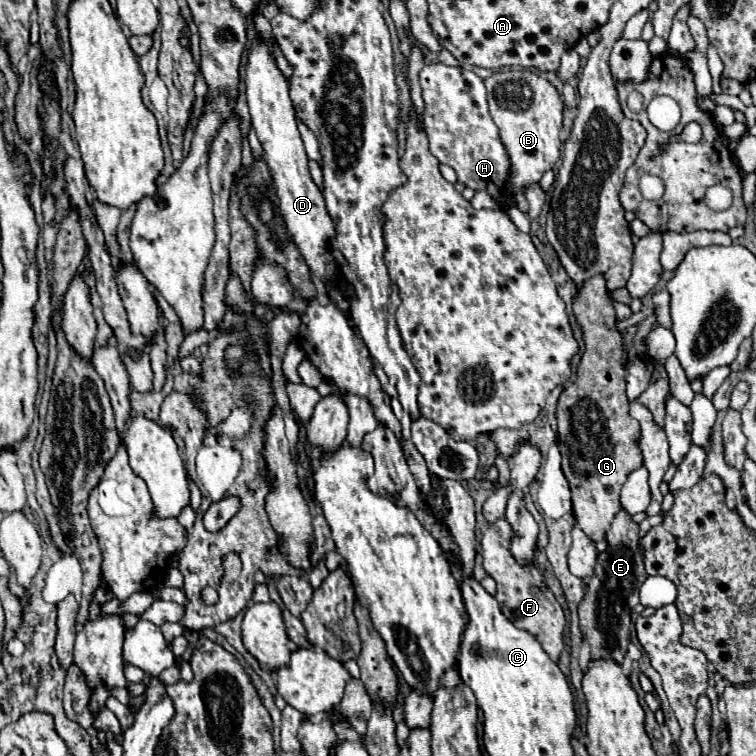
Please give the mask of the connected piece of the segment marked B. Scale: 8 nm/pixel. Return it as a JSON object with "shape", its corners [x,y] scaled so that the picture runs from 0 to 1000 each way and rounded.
{"shape":[[[663,93],[642,106],[647,148],[652,161],[663,172],[663,185],[671,193],[676,209],[676,251],[687,270],[687,278],[697,283],[694,251],[713,241],[716,233],[734,220],[742,204],[739,172],[745,167],[745,130],[737,116],[705,93]]]}

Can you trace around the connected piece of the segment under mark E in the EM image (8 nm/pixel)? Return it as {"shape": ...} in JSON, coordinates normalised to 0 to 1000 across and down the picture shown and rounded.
{"shape":[[[819,675],[808,698],[800,709],[803,728],[790,735],[787,759],[776,767],[774,788],[766,799],[769,836],[776,841],[782,854],[782,870],[811,870],[824,876],[832,852],[832,828],[835,828],[835,804],[845,799],[845,778],[856,765],[851,751],[851,733],[845,728],[845,693]]]}

